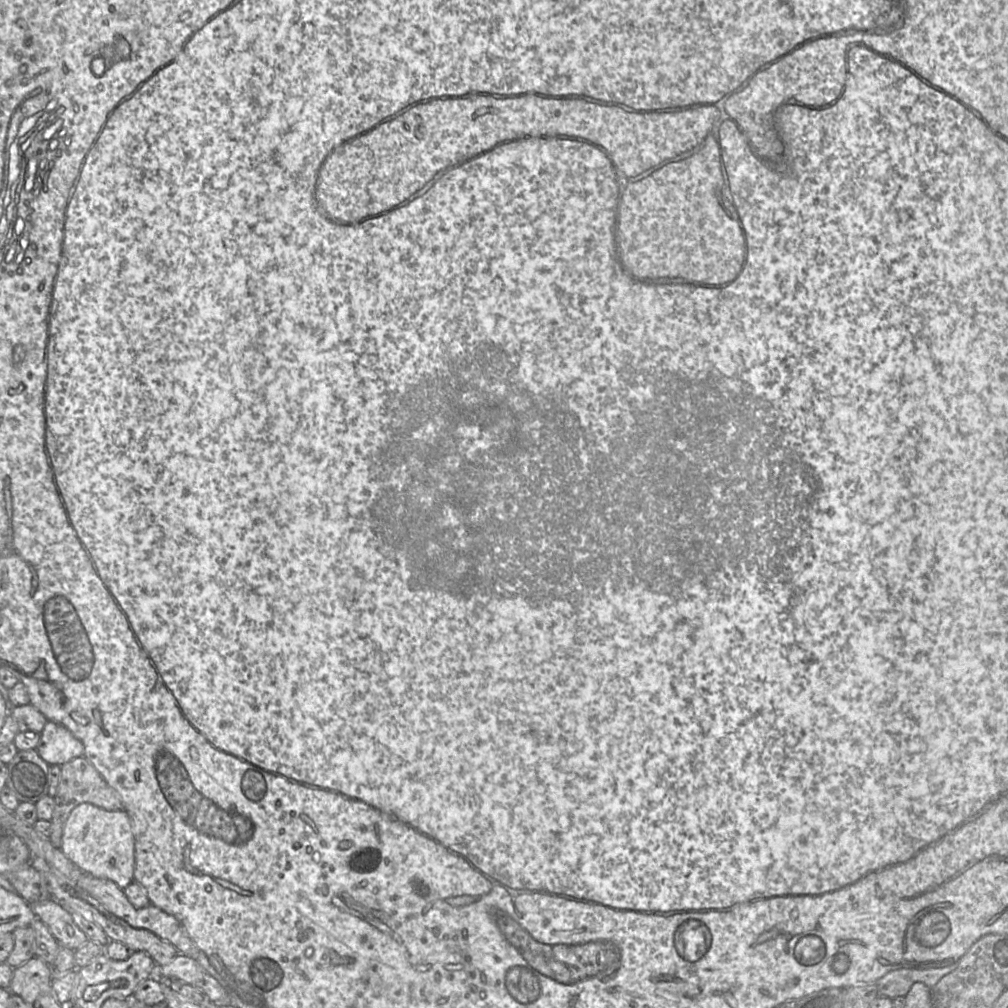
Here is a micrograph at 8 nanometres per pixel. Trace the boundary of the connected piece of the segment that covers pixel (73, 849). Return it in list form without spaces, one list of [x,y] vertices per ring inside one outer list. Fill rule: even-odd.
[[[87,802],[77,805],[65,822],[60,849],[82,872],[111,880],[121,889],[134,881],[135,839],[125,810],[106,810]]]

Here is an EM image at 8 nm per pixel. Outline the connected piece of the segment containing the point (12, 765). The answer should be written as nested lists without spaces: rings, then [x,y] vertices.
[[[35,749],[19,750],[7,767],[5,786],[20,802],[36,803],[50,796],[51,765]]]

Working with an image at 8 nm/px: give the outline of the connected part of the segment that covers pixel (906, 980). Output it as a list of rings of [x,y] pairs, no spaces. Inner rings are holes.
[[[957,963],[945,967],[901,968],[885,974],[875,983],[879,995],[889,998],[905,997],[915,982],[922,982],[932,988],[946,974],[956,968]]]

